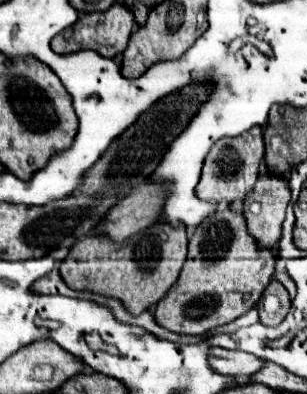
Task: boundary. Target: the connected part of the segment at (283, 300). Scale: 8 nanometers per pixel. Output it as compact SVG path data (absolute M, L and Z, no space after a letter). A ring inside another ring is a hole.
M270 281L258 305L262 325L266 327L280 325L280 321L284 321L284 317L288 315L288 309L290 309L288 291L278 281Z

